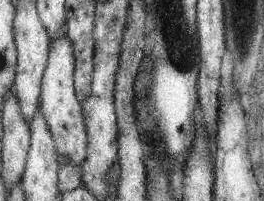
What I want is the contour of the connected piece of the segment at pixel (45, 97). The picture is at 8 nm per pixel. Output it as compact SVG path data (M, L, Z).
M63 24L61 33L53 37L50 42L46 66L40 79L39 109L42 116L46 119L46 126L52 135L59 160L63 159L74 164L81 164L86 158L87 136L82 106L74 94L73 72L73 48L65 34L65 26Z

